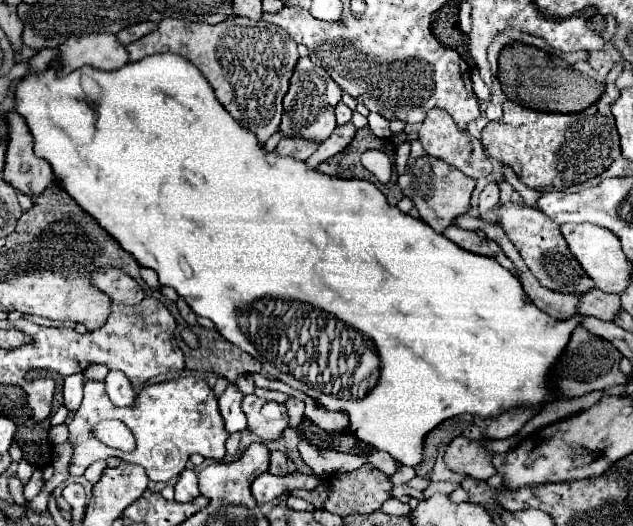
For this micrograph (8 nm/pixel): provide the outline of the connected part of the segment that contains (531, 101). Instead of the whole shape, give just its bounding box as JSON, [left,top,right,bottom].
[500,44,604,112]

